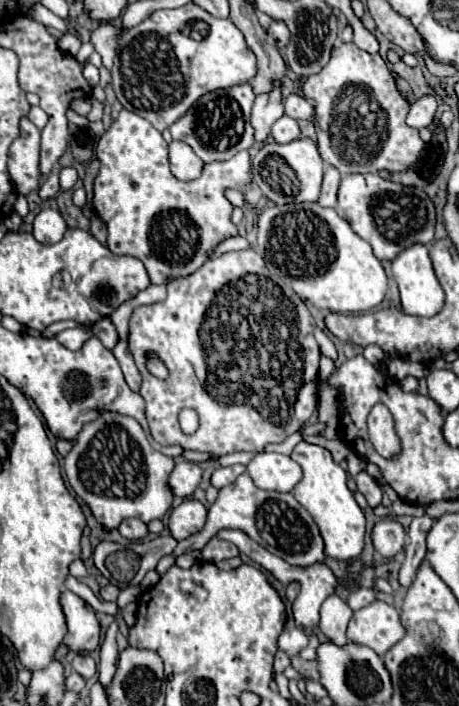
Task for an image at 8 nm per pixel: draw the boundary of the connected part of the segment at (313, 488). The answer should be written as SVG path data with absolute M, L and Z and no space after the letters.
M307 441L295 445L291 459L297 461L303 469L303 479L293 489L293 495L317 523L321 537L325 541L325 555L339 561L357 559L363 551L363 541L365 541L365 517L353 493L347 487L345 469L341 469L341 465L333 461L331 453L325 447Z

